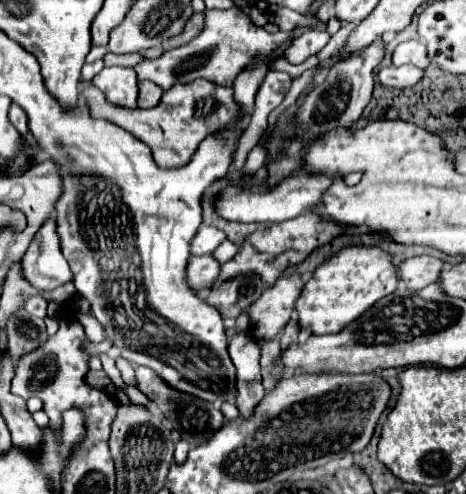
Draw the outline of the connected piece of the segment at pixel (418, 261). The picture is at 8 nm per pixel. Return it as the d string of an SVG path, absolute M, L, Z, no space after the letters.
M415 256L415 258L401 262L399 274L401 274L401 282L405 282L409 290L421 290L423 286L439 278L441 268L443 268L443 262L439 258Z

